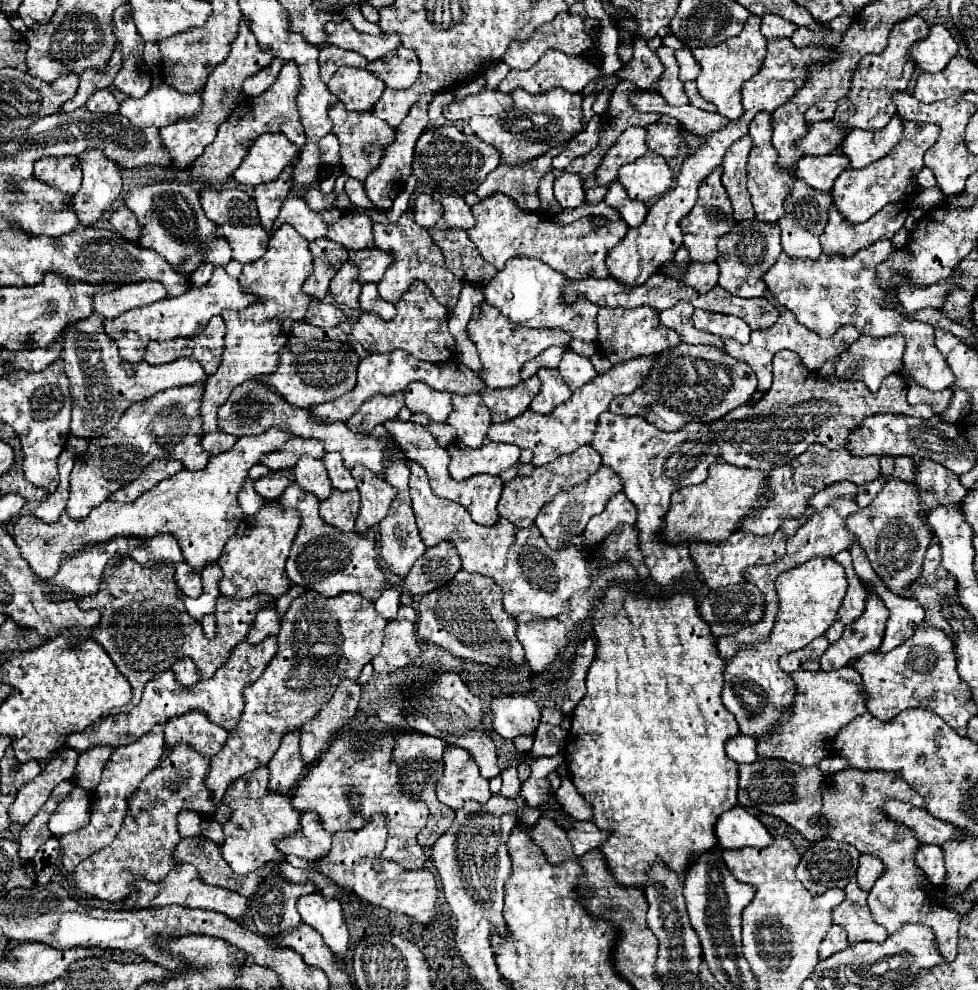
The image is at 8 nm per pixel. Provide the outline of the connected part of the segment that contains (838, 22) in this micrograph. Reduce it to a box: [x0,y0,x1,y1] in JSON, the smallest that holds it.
[829,15,853,33]

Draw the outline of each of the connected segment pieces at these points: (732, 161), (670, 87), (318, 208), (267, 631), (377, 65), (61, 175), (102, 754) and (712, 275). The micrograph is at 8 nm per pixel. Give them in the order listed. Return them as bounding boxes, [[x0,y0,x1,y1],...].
[[722,136,754,220],[656,46,688,106],[302,182,336,212],[248,608,280,644],[368,48,420,88],[34,156,82,196],[76,744,114,792],[682,262,718,292]]

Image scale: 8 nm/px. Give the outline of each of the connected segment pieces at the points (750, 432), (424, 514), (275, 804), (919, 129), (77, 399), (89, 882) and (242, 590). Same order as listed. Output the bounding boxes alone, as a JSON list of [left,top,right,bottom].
[[710,350,934,474],[408,464,592,616],[222,768,300,874],[832,120,940,224],[60,312,206,438],[72,742,214,902],[218,500,300,600]]

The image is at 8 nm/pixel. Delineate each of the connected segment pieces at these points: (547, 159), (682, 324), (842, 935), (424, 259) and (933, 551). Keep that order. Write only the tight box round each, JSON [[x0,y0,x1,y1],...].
[[476,146,564,212],[660,301,726,352],[820,924,848,958],[374,208,462,310],[910,542,956,636]]

